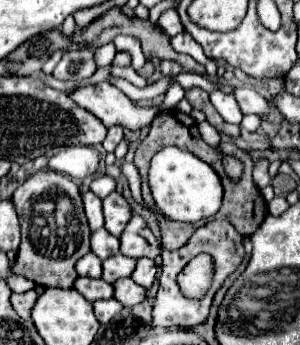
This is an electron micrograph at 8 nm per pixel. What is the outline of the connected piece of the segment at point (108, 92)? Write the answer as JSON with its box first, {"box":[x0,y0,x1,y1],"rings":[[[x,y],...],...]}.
{"box":[68,80,158,130],"rings":[[[108,80],[94,84],[94,86],[80,86],[68,96],[84,110],[92,112],[102,120],[104,126],[120,124],[128,130],[140,130],[146,124],[152,122],[152,118],[158,114],[158,108],[142,108],[134,106],[124,92],[120,92],[114,84]]]}

